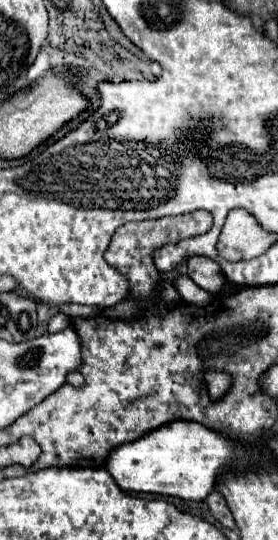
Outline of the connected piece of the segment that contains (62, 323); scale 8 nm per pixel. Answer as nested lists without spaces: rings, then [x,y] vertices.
[[[57,313],[57,315],[53,315],[53,317],[49,319],[47,329],[49,329],[49,333],[59,333],[59,331],[67,329],[69,325],[71,325],[69,317],[67,317],[67,315],[63,315],[63,313]]]

